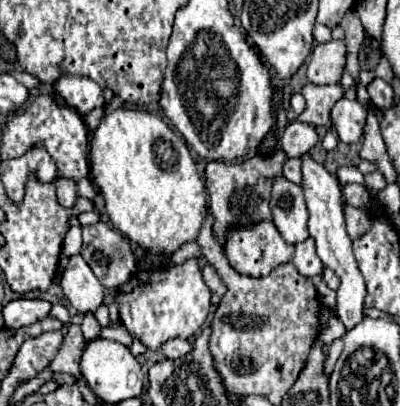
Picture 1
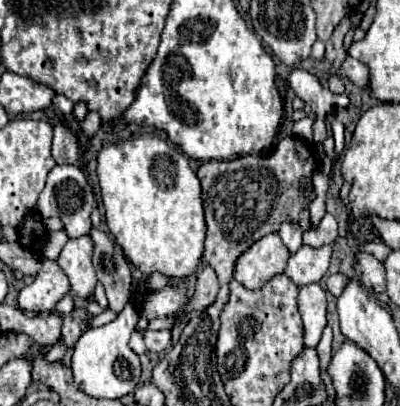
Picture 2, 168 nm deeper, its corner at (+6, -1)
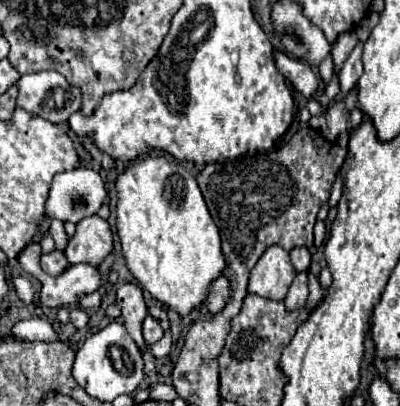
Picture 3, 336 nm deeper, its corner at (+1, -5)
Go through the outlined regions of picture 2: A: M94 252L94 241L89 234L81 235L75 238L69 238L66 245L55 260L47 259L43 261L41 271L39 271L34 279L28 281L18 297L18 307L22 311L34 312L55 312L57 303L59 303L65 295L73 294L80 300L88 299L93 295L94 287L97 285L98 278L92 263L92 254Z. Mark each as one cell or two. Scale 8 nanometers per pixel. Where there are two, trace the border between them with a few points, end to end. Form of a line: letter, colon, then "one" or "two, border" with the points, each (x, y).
A: two, border (55, 260), (69, 281), (71, 293)

